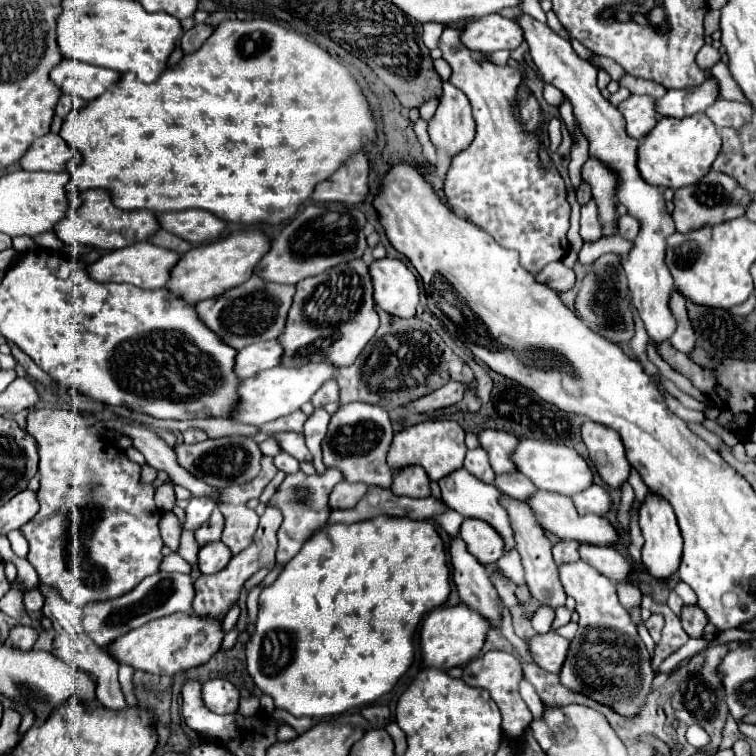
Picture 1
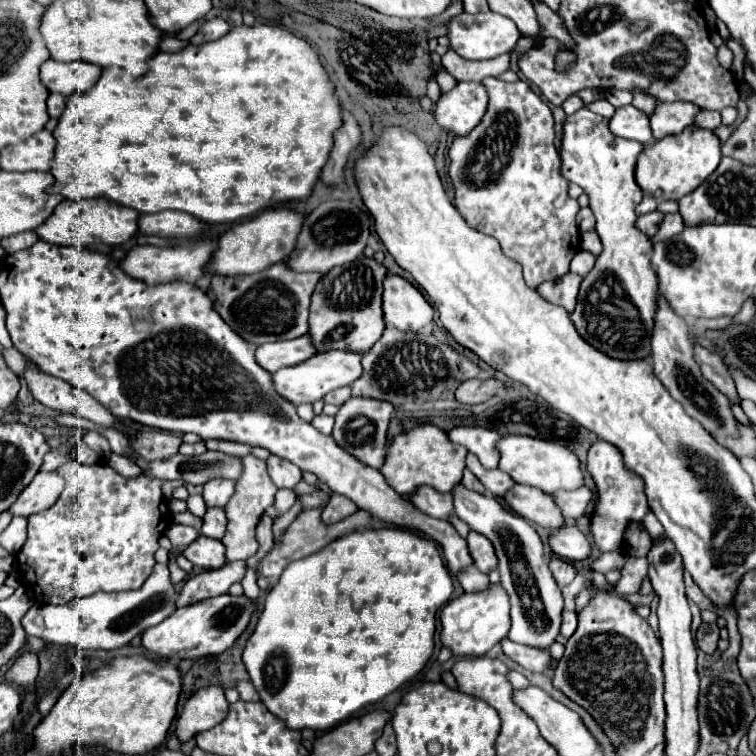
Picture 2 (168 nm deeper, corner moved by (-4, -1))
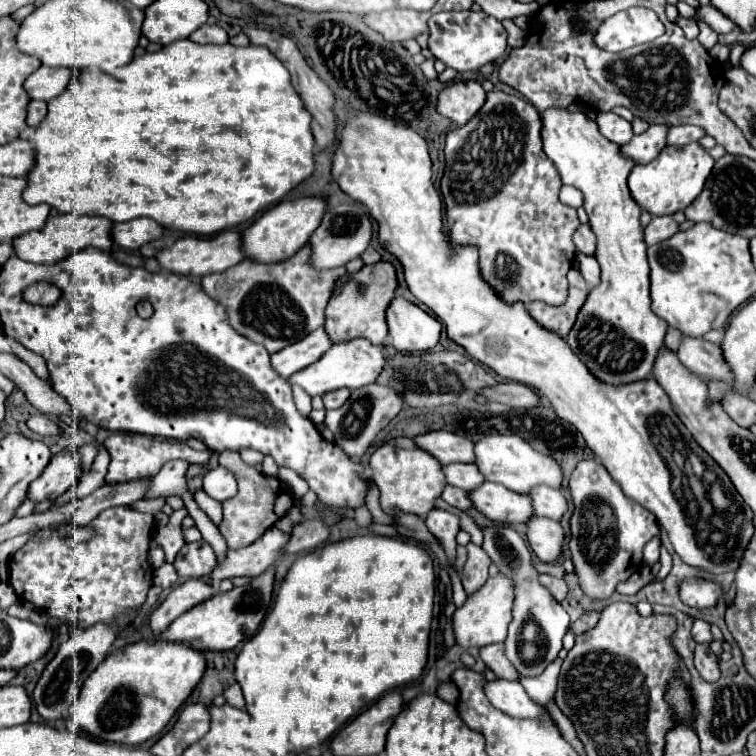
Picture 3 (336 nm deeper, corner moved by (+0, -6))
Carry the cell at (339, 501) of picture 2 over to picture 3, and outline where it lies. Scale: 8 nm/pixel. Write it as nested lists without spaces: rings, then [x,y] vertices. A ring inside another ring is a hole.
[[[311,519],[307,523],[297,523],[291,531],[289,545],[285,545],[285,553],[299,553],[305,549],[315,549],[327,537],[329,537],[329,529],[319,519]]]

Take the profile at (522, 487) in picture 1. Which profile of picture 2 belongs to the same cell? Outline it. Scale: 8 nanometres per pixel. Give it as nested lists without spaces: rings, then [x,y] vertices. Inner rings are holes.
[[[467,454],[467,468],[483,482],[487,492],[497,498],[503,498],[505,492],[509,492],[509,488],[513,488],[513,484],[515,484],[513,478],[501,470],[485,470],[481,466],[481,462],[477,460],[477,456],[473,456],[473,454]]]

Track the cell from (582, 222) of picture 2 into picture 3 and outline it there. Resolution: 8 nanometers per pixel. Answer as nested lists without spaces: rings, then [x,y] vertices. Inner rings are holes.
[[[581,225],[575,235],[573,235],[573,243],[577,247],[579,253],[585,253],[585,255],[595,255],[595,235],[591,231],[589,225]]]

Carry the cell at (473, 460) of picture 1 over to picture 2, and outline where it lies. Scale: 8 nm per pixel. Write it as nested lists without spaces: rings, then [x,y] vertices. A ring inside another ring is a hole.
[[[465,470],[465,474],[463,474],[463,486],[465,488],[473,488],[475,492],[485,492],[485,486],[481,484],[481,480],[477,480],[477,476],[473,476],[473,472],[469,472],[469,470]]]

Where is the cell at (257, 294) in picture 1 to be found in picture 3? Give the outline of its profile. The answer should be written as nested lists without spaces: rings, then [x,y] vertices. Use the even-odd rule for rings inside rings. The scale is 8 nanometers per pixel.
[[[305,243],[293,257],[279,263],[259,263],[245,259],[223,273],[205,275],[201,287],[207,295],[227,307],[229,325],[243,337],[261,343],[269,353],[301,341],[305,335],[325,323],[325,305],[333,295],[337,281],[345,275],[341,269],[313,269],[309,265],[311,245]]]

